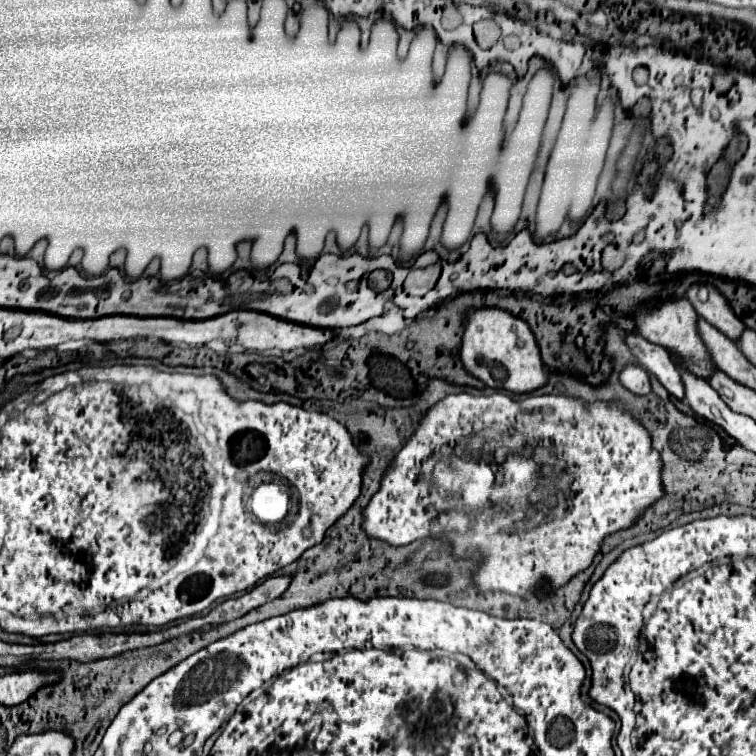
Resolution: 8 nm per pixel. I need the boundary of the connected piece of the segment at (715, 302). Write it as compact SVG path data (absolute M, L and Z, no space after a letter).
M696 287L688 289L686 297L688 297L688 301L692 303L692 307L696 309L696 313L698 313L702 319L706 319L706 321L708 321L712 327L716 327L718 331L722 331L728 339L738 341L740 335L742 335L742 331L746 329L746 325L732 313L732 309L730 309L730 305L726 303L726 299L724 299L714 287L708 287L708 291L710 291L710 297L708 297L706 303L698 299Z

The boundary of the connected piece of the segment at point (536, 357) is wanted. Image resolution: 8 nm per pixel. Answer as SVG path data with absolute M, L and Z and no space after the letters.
M478 309L470 313L464 337L462 337L462 365L464 369L480 379L486 387L498 391L510 391L516 395L536 391L548 383L548 375L544 371L540 349L536 339L532 337L530 327L512 317L502 309Z

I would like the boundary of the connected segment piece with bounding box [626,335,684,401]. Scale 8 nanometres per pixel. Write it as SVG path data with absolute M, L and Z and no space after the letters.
M628 335L626 345L632 349L634 357L640 361L640 365L644 369L648 369L650 373L654 373L672 397L684 401L684 383L682 383L680 371L672 363L672 357L668 357L668 353L664 353L664 349L660 349L660 345L652 345L650 341L646 341L640 335Z

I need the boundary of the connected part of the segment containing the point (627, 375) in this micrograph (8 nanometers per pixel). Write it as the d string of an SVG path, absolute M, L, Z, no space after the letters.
M628 365L622 373L620 373L620 383L632 391L634 395L648 395L650 393L650 379L648 373L642 367L636 365Z

